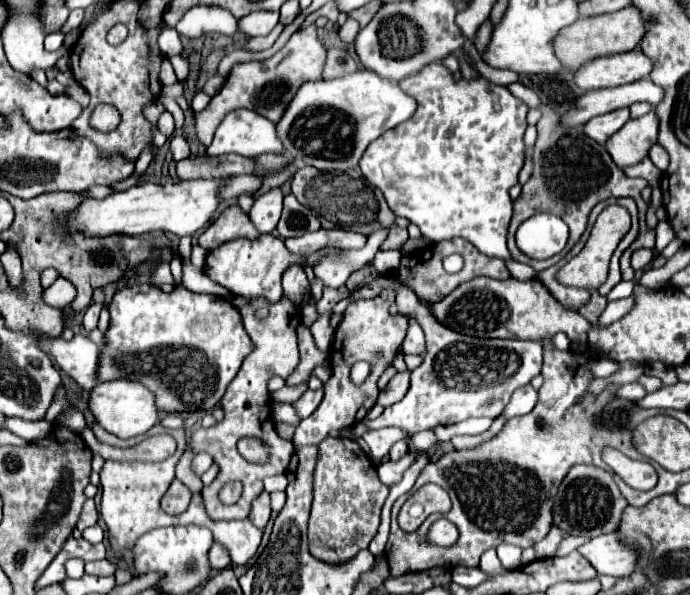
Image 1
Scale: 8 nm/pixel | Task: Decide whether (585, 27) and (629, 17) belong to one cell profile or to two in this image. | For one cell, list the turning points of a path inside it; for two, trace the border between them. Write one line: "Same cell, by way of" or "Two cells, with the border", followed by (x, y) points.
Same cell, by way of (607, 29)

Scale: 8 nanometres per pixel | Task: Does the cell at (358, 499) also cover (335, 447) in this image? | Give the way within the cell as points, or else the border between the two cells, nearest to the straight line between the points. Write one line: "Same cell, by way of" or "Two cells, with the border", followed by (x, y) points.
Same cell, by way of (363, 489)

